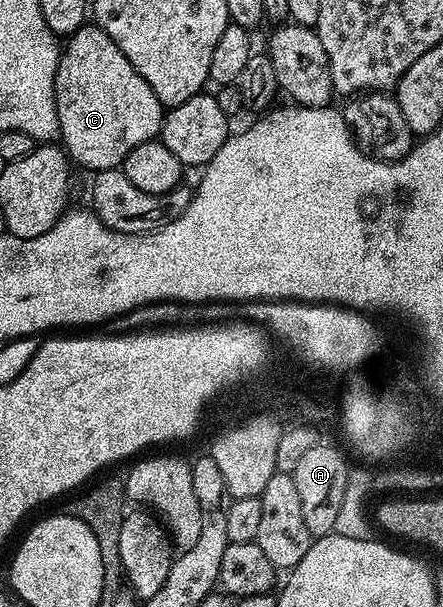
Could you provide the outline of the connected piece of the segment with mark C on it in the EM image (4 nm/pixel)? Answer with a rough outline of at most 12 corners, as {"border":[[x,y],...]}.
{"border":[[93,23],[65,42],[60,141],[89,171],[161,134],[164,106]]}

